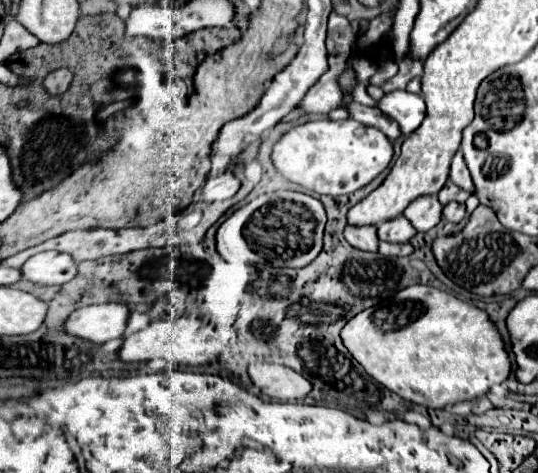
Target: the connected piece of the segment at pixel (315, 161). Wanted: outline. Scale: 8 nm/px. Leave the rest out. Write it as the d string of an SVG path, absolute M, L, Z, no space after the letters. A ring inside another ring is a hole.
M319 119L291 127L275 145L271 161L291 183L319 195L349 195L371 183L391 161L393 145L375 127L365 127L353 119Z

